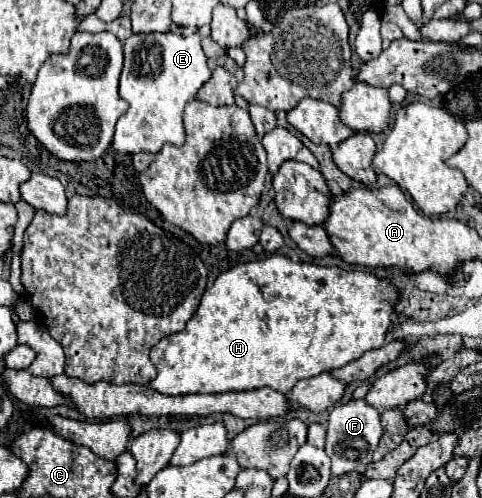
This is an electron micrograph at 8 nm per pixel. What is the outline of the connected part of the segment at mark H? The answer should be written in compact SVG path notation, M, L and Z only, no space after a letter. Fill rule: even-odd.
M269 254L269 256L261 258L261 260L237 264L235 268L229 268L229 270L221 272L217 276L217 280L213 282L213 286L205 290L197 312L187 322L187 328L183 332L169 334L169 336L161 338L149 350L149 360L157 368L157 376L149 382L149 386L153 390L157 390L161 394L169 394L169 396L183 396L183 394L223 394L223 392L255 390L255 388L263 388L263 386L271 386L275 390L287 394L303 378L313 378L313 376L317 376L321 372L329 372L329 370L341 368L347 362L353 362L353 360L361 358L367 350L381 348L385 344L385 334L387 334L387 330L393 324L391 314L395 312L393 310L393 302L395 300L397 300L397 292L389 284L389 280L381 280L381 278L377 278L373 274L367 274L367 272L361 272L361 270L343 270L343 268L337 268L337 266L317 266L317 264L309 264L309 262L291 262L283 254Z

